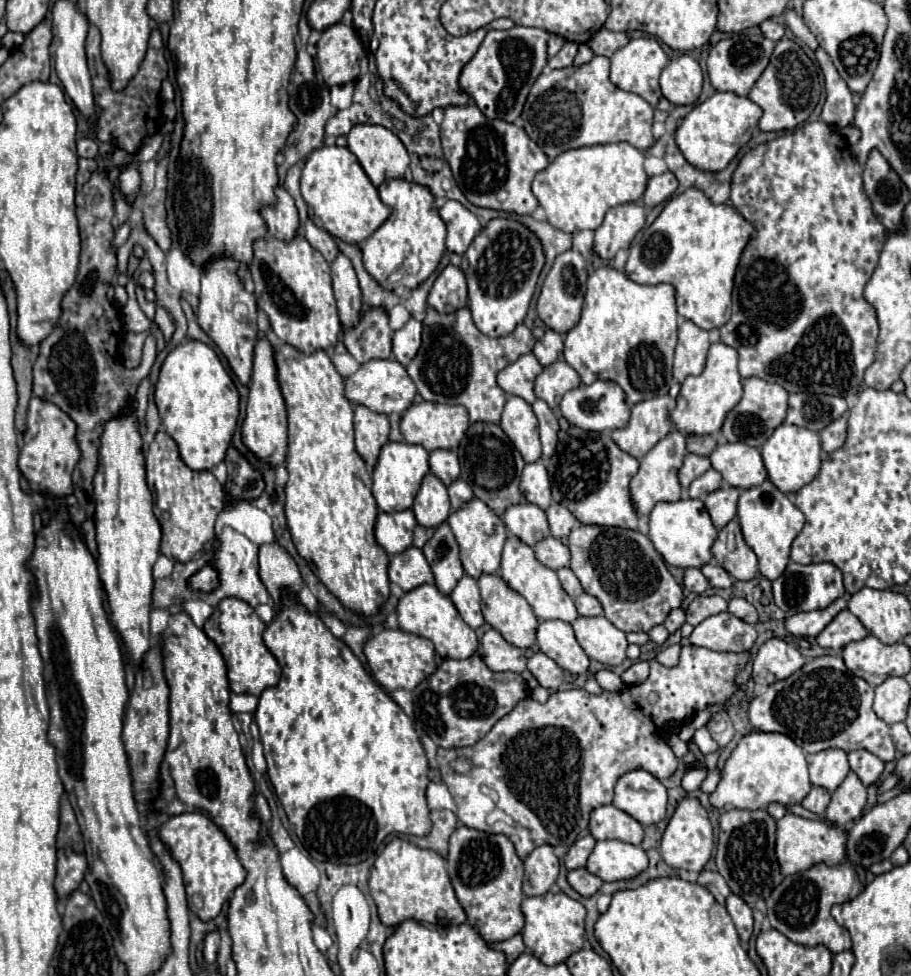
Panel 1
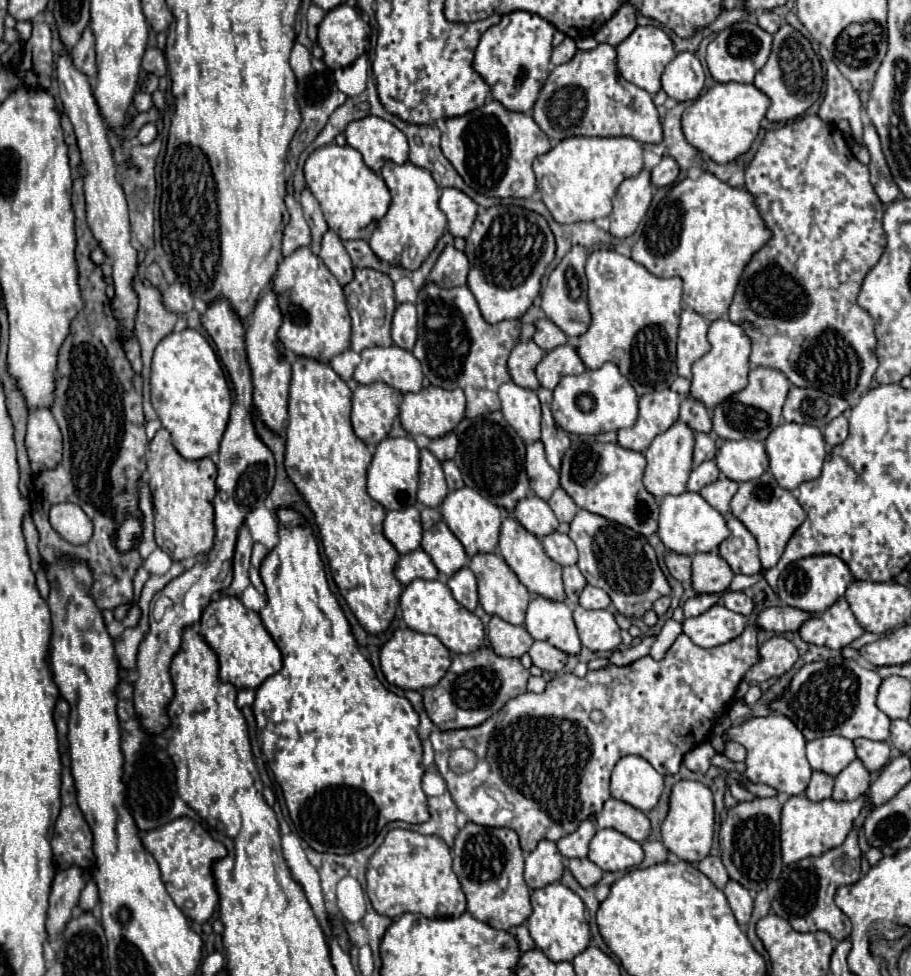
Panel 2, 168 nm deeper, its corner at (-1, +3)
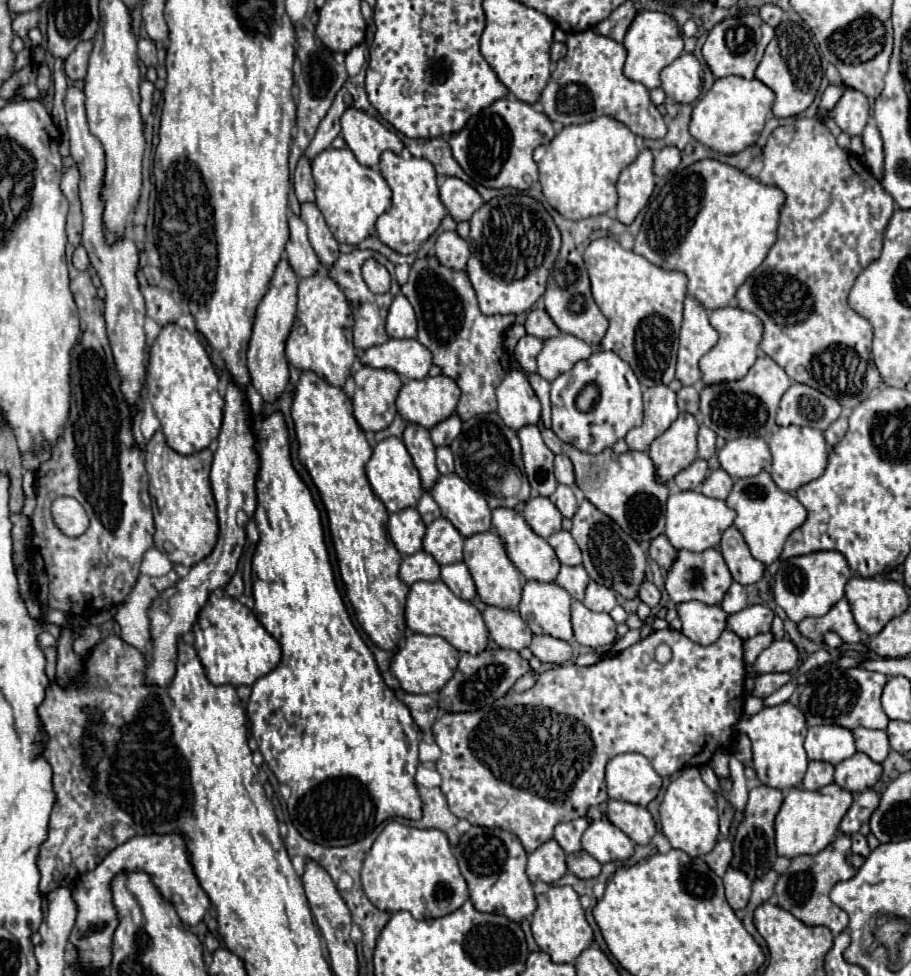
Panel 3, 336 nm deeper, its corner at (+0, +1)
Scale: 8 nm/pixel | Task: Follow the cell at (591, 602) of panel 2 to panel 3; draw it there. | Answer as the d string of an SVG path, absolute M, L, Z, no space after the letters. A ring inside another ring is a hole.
M589 582L583 604L593 612L611 612L617 606L617 598L611 588L601 586L597 582Z

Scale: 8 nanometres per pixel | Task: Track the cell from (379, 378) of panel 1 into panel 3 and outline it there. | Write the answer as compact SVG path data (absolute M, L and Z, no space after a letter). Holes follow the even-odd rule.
M391 338L385 344L379 344L379 346L373 346L373 348L365 350L363 364L373 366L373 368L395 370L403 380L421 380L421 378L427 376L429 368L433 366L433 354L417 338L401 338L401 340Z

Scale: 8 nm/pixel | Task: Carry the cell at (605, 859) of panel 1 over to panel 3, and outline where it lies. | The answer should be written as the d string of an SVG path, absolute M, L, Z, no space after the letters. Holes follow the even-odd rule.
M607 818L593 820L581 836L583 850L587 850L601 864L611 860L627 860L633 856L633 842L625 832L613 826Z

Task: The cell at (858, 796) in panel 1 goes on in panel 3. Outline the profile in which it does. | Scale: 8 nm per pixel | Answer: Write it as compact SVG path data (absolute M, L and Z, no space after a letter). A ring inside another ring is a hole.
M855 752L851 758L835 766L835 782L853 794L859 794L875 786L881 774L883 774L883 766L879 762L873 762L863 752Z

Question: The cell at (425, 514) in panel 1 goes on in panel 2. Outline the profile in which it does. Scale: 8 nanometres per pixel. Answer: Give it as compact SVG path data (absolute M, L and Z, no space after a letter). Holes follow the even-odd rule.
M422 450L420 454L420 486L418 486L418 502L428 508L440 508L444 498L448 496L448 486L444 480L442 464L434 458L432 452Z

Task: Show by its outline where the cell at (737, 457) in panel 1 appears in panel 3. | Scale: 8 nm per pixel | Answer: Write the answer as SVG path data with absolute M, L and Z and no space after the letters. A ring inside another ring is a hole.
M741 436L729 440L719 450L719 464L733 478L757 476L761 470L771 468L769 446L763 438L755 436Z

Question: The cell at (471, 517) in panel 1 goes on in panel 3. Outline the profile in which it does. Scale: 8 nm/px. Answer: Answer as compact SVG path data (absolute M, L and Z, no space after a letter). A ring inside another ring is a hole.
M443 474L429 490L441 514L463 534L471 536L491 528L491 508L487 500L469 488L457 474Z

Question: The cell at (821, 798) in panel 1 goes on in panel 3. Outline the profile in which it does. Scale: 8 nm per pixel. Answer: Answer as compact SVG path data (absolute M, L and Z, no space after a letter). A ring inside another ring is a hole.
M811 760L803 778L803 786L807 790L819 790L821 786L827 786L829 782L833 782L833 764Z

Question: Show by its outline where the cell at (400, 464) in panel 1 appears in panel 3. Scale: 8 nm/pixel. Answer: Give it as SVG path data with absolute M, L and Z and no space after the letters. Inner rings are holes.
M385 438L381 440L375 448L373 448L373 456L365 466L369 484L375 492L375 496L385 504L385 508L389 512L397 512L397 510L405 510L411 508L419 502L421 494L425 492L421 486L421 478L417 468L413 466L413 460L403 444L401 438Z

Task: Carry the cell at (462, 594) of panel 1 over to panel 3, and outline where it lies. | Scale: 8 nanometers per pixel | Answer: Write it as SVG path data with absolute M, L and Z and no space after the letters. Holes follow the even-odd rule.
M455 562L441 566L441 580L451 588L451 592L463 600L475 598L475 584L465 566L465 562Z

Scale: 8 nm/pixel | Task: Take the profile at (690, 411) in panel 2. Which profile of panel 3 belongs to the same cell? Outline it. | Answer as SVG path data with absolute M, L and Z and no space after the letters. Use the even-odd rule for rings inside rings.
M683 386L677 392L677 406L679 406L679 410L689 412L689 414L697 414L697 398L699 398L699 392L697 392L695 386Z

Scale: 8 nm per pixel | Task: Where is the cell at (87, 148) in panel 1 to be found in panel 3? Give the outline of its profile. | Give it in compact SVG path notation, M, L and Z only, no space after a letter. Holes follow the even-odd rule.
M47 64L39 66L39 76L37 76L37 86L41 90L41 94L45 94L45 90L51 86L51 70L47 68Z

